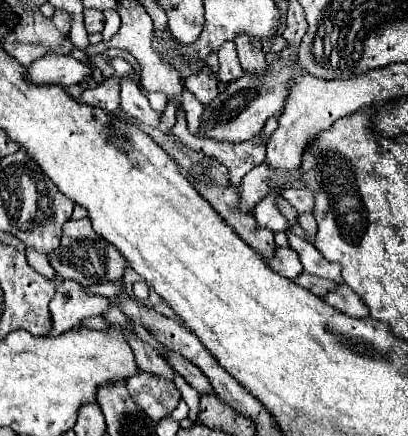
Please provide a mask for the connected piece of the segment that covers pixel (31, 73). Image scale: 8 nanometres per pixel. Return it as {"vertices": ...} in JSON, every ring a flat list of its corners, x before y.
{"vertices":[[45,55,41,59,35,59,35,63,29,65,25,79,31,81,31,85,59,85,59,87,69,87,73,83,81,83,87,75,91,73,91,67,77,61,71,55]]}

